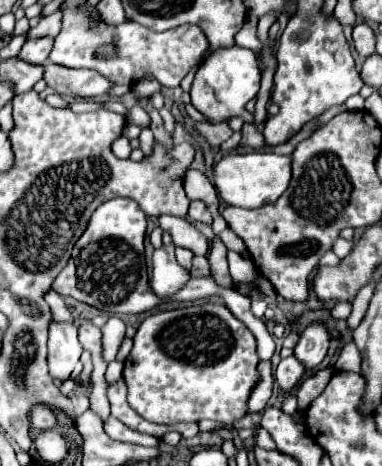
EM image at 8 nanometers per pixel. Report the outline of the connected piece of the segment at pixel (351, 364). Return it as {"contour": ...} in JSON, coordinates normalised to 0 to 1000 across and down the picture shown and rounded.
{"contour":[[[911,734],[890,751],[890,781],[880,781],[880,794],[916,794],[942,798],[942,755],[927,734]]]}

